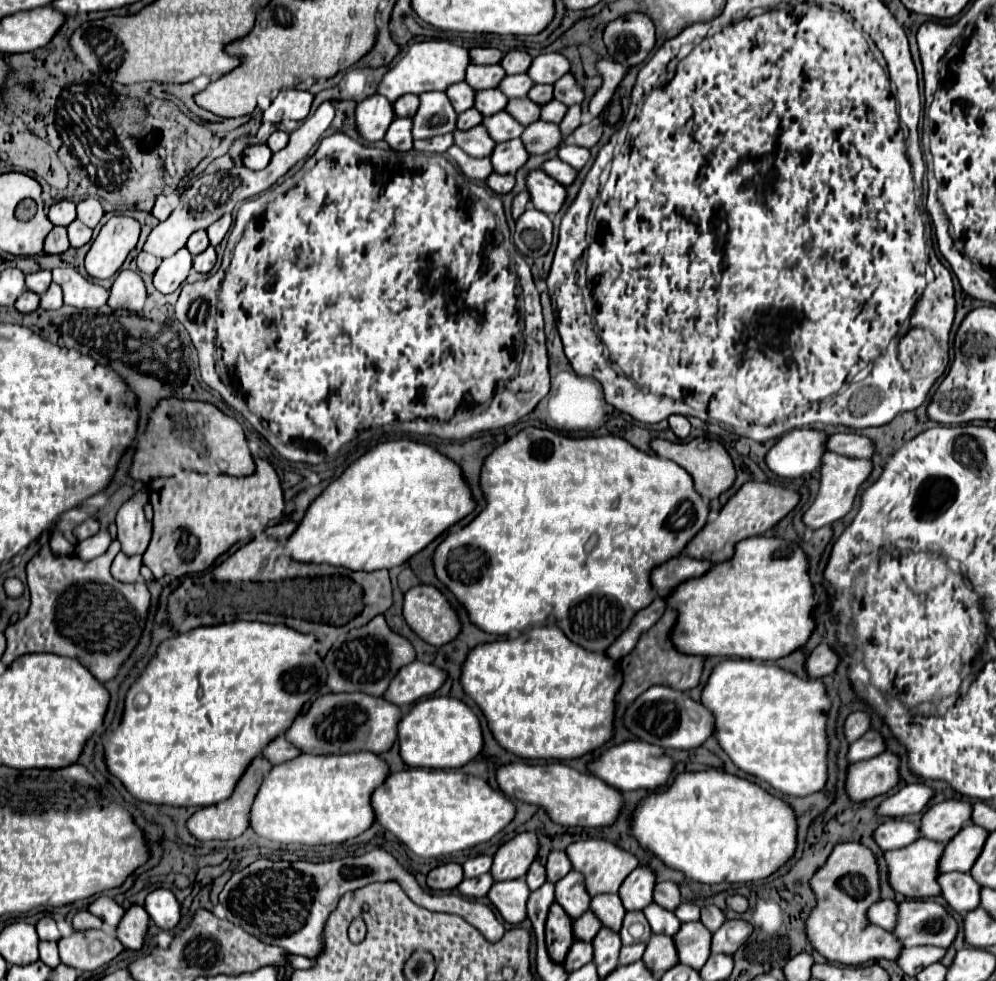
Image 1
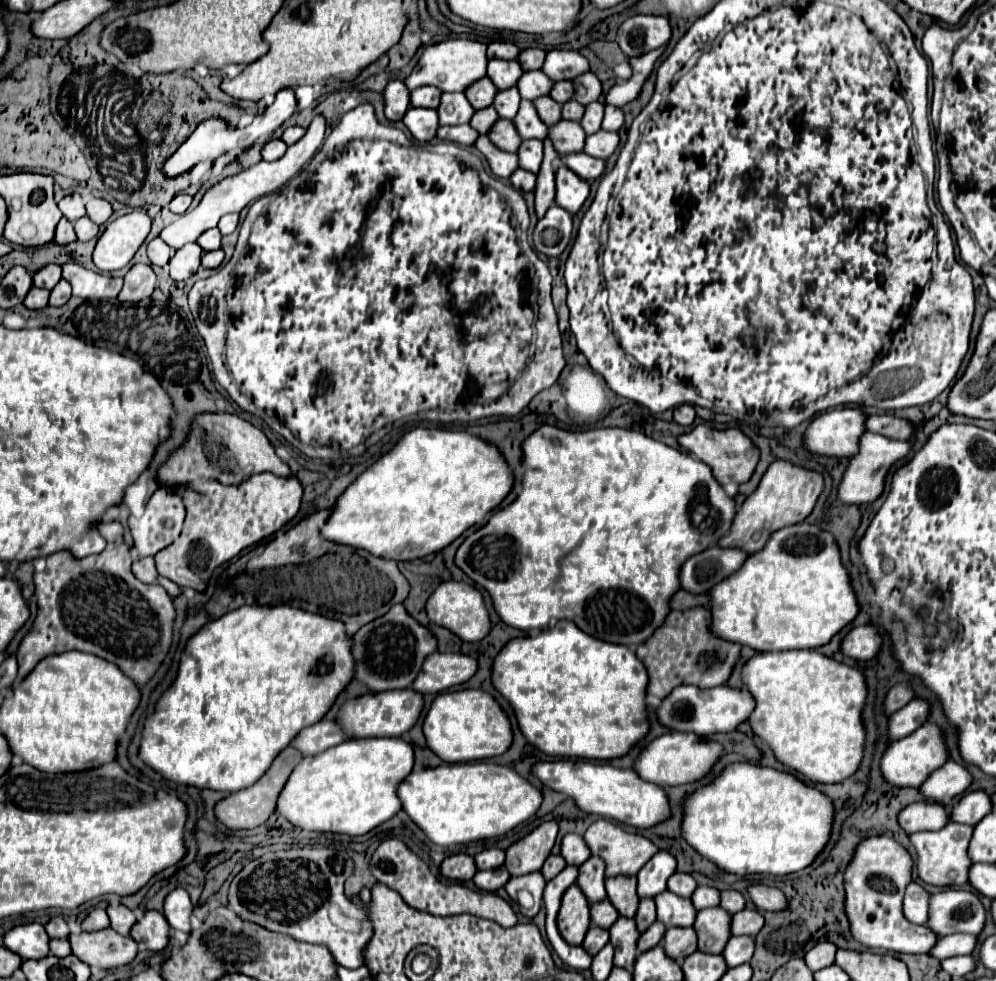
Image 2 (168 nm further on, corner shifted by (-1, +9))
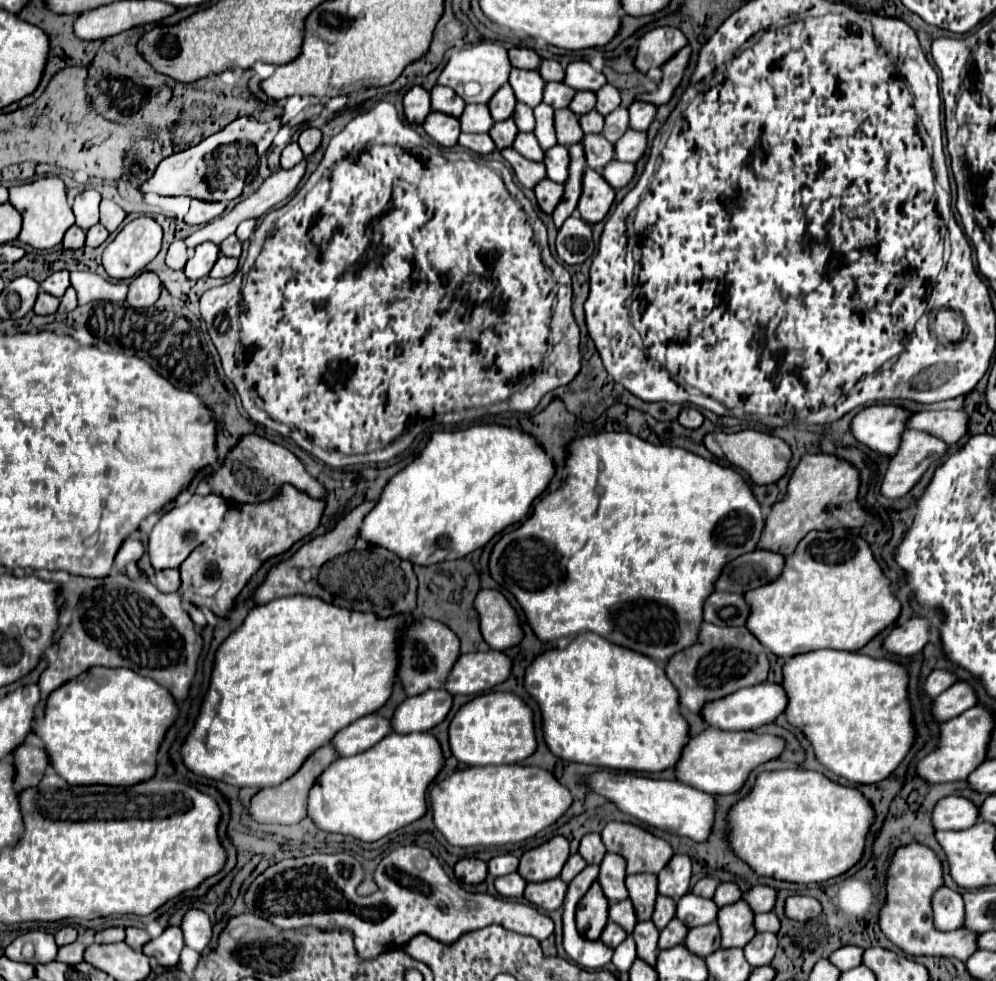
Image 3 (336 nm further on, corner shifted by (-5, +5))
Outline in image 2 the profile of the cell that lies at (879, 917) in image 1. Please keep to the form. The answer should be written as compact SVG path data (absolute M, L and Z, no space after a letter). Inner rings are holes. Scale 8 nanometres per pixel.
M910 883L906 887L904 899L902 899L902 913L910 923L924 925L924 921L928 919L928 897L930 893L918 883Z

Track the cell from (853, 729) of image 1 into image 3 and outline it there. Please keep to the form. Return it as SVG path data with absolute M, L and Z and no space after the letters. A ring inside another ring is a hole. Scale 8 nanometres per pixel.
M938 669L938 671L932 671L932 675L926 679L924 689L928 695L938 697L942 691L952 687L956 681L958 681L958 677L950 669Z

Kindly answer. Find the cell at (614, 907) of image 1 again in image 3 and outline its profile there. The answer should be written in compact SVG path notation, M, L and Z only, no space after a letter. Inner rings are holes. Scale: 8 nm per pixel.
M640 873L640 875L628 875L626 877L628 893L632 903L636 905L636 917L638 921L648 921L654 913L654 903L658 897L658 879L652 873Z

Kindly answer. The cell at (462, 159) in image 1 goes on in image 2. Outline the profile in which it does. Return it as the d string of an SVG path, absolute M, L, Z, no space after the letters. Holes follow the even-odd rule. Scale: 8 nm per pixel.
M480 135L474 143L474 147L486 157L488 165L490 165L490 171L500 177L500 179L508 179L512 175L512 171L518 169L516 165L516 153L504 153L500 149L496 149L486 135Z

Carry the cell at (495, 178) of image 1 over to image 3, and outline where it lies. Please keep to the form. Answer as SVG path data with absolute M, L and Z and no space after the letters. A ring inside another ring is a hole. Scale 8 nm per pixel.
M546 179L546 181L540 181L540 185L536 185L536 191L534 193L536 193L536 199L538 199L540 209L544 213L552 215L554 209L556 209L556 205L560 203L560 199L564 195L564 185Z

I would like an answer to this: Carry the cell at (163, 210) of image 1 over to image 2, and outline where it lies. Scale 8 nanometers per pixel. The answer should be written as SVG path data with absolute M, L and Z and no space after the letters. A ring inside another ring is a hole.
M180 193L180 195L176 195L172 201L170 201L170 211L172 213L184 213L186 209L188 209L188 205L190 205L190 201L192 201L192 195L186 195L186 193Z

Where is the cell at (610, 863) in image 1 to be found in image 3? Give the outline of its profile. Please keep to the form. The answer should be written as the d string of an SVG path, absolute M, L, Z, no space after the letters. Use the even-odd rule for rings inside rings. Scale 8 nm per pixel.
M612 821L604 827L602 831L602 839L604 845L610 853L620 853L626 863L628 863L628 873L660 873L660 869L664 869L664 865L672 859L674 851L670 847L668 841L664 841L662 837L652 835L650 831L634 825L634 823L618 823Z

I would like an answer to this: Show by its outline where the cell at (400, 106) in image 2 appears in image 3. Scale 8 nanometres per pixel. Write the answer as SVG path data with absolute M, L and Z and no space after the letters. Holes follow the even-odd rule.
M412 87L404 95L404 115L406 115L408 123L422 125L426 121L426 117L428 117L430 111L432 111L430 91L426 91L422 87Z

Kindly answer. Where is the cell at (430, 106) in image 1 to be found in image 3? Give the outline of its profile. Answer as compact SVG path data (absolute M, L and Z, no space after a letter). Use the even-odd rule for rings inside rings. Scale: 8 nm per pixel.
M466 105L460 117L462 133L488 133L492 125L494 125L494 119L490 115L488 105Z

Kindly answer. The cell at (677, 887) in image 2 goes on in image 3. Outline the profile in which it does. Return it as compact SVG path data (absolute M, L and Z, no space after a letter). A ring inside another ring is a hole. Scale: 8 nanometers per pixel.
M704 877L704 879L700 879L698 883L696 883L696 887L694 887L694 893L696 895L700 895L700 897L706 897L706 899L712 899L714 897L714 891L716 891L716 887L718 887L718 879L714 879L714 877Z

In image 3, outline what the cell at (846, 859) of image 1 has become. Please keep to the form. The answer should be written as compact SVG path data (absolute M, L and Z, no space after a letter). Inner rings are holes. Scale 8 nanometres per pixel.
M920 843L900 847L892 857L888 871L888 901L880 913L880 929L892 943L896 943L910 955L938 955L966 961L970 955L978 951L976 947L978 933L968 929L942 933L934 927L932 895L942 885L944 885L942 861L930 847Z

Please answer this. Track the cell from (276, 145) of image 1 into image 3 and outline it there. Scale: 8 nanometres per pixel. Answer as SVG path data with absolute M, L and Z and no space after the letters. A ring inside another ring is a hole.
M308 127L300 133L300 139L298 139L298 145L300 149L306 153L306 155L312 155L322 143L322 131L320 129L314 129L314 127Z

